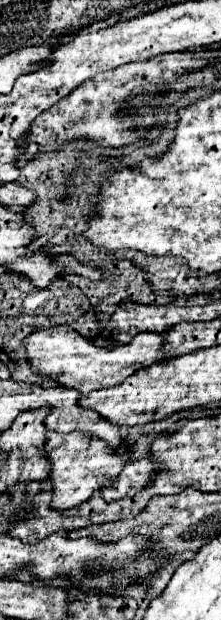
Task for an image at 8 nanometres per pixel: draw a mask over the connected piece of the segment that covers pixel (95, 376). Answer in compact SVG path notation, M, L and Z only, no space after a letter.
M62 325L62 327L52 327L52 329L38 329L32 335L24 339L26 345L26 357L30 359L32 367L40 371L42 375L58 381L64 387L74 387L80 393L90 393L100 387L112 387L122 383L128 375L132 375L140 367L150 367L154 363L160 363L172 355L164 355L160 351L162 345L162 335L158 333L138 333L130 343L114 347L114 349L104 349L96 347L90 339L78 335L72 327Z

